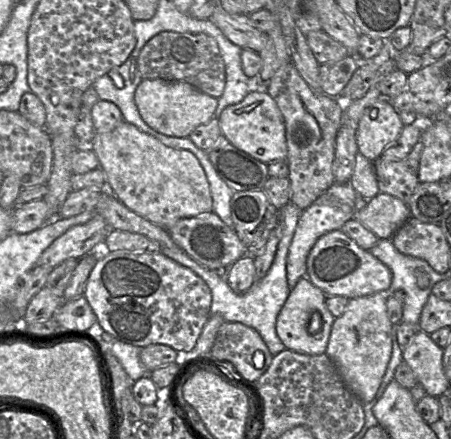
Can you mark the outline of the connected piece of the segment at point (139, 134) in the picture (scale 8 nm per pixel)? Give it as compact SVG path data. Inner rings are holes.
M124 120L111 131L96 132L89 147L97 155L99 168L106 175L106 189L129 209L150 222L168 229L179 219L213 212L213 200L205 171L190 151L168 147L154 136Z

